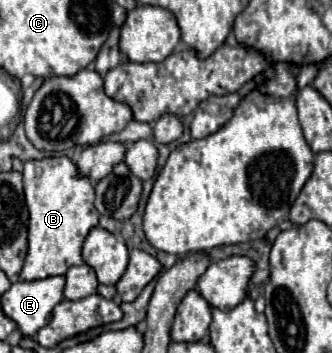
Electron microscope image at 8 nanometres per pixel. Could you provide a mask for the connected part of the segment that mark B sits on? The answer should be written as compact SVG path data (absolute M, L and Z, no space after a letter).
M68 156L28 160L24 162L22 174L30 222L28 254L20 278L40 280L48 276L64 276L68 268L84 264L82 242L90 228L98 224L98 212L94 208L94 186L88 176L80 176L76 164Z

